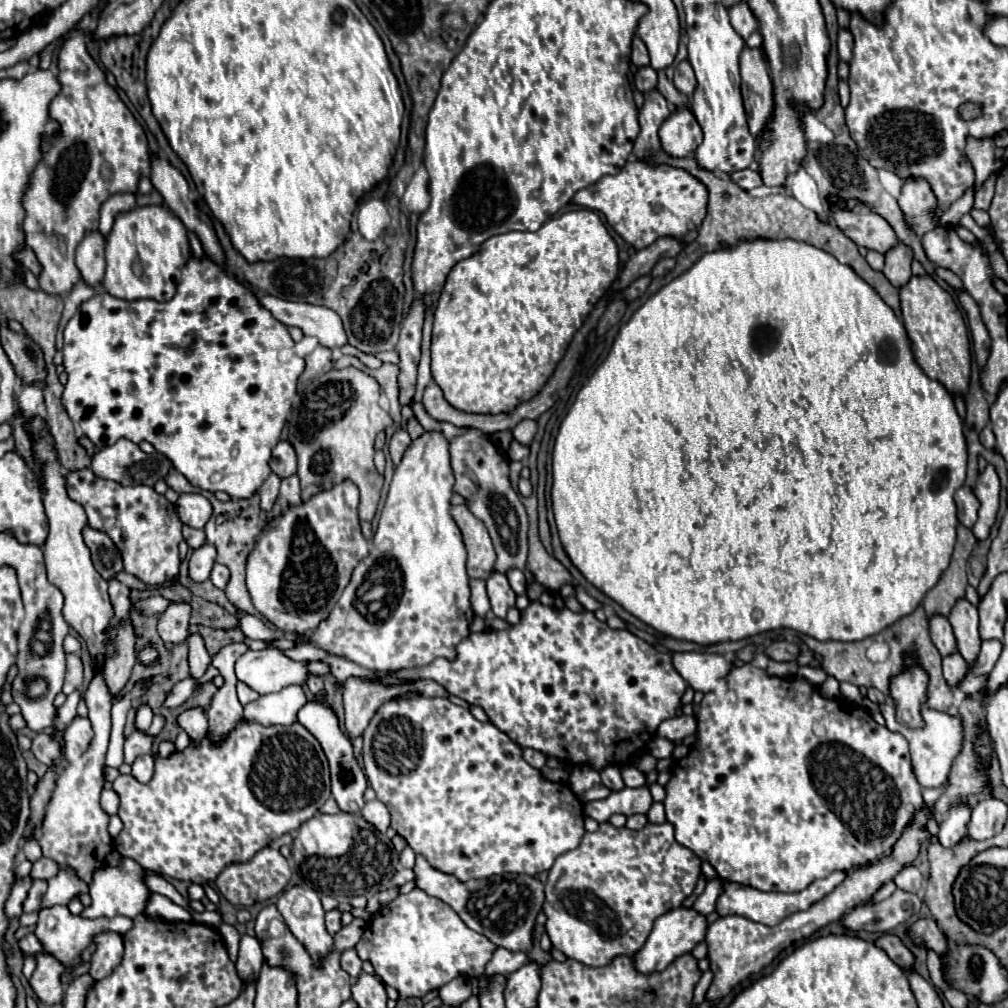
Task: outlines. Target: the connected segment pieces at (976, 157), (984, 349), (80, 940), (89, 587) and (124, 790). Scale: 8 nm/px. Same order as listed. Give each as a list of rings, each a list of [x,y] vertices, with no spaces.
[[[968,138],[968,146],[966,146],[966,154],[976,170],[976,184],[974,190],[978,190],[992,174],[998,174],[1002,168],[1002,160],[998,160],[994,156],[994,142],[992,138],[984,138],[984,140],[976,140],[976,138]]]
[[[958,290],[958,300],[960,300],[960,304],[968,316],[968,326],[970,326],[978,366],[984,366],[988,360],[988,354],[990,354],[990,336],[988,336],[988,330],[980,318],[978,304],[974,302],[974,298],[966,290]]]
[[[56,904],[56,906],[50,906],[50,908],[42,908],[38,912],[34,934],[40,940],[44,952],[52,954],[66,970],[70,970],[70,968],[76,968],[80,964],[80,956],[92,944],[94,936],[98,936],[102,932],[108,932],[108,930],[116,930],[116,932],[124,934],[130,928],[132,928],[132,920],[126,918],[126,916],[114,916],[114,918],[102,918],[102,920],[86,920],[84,916],[70,914],[68,906]]]
[[[22,384],[16,394],[16,406],[18,406],[18,412],[26,420],[26,432],[30,432],[30,438],[34,444],[34,460],[38,460],[38,466],[40,466],[44,508],[46,508],[46,516],[48,516],[48,524],[50,524],[48,538],[42,546],[48,580],[62,592],[62,596],[64,596],[62,616],[86,640],[90,656],[96,656],[96,654],[112,656],[114,642],[104,646],[104,638],[106,638],[104,628],[108,626],[108,622],[112,618],[108,582],[102,580],[102,576],[92,566],[90,550],[82,538],[82,528],[88,524],[86,514],[84,514],[84,508],[78,506],[74,500],[70,500],[70,496],[66,494],[66,478],[60,472],[60,460],[58,460],[58,454],[54,448],[54,440],[50,436],[46,418],[40,416],[40,412],[38,412],[40,404],[44,404],[42,386],[40,384]]]
[[[242,720],[220,744],[210,744],[210,740],[204,738],[200,748],[194,748],[190,744],[184,752],[174,752],[170,758],[156,756],[154,778],[148,784],[138,782],[134,776],[120,774],[114,780],[112,788],[120,796],[120,812],[118,812],[118,816],[120,816],[122,824],[124,824],[124,828],[118,834],[118,838],[114,840],[114,846],[122,854],[122,858],[132,858],[142,868],[146,868],[146,870],[150,870],[154,874],[162,874],[162,876],[168,876],[168,878],[186,880],[186,882],[194,882],[194,884],[202,884],[202,882],[208,882],[208,880],[216,880],[216,876],[222,872],[222,868],[226,868],[230,864],[252,860],[252,856],[258,850],[262,850],[264,846],[268,846],[270,840],[280,838],[282,834],[288,834],[288,832],[296,830],[302,822],[306,822],[316,812],[320,812],[322,804],[330,798],[330,768],[328,768],[328,760],[326,760],[326,754],[324,754],[322,746],[318,744],[318,740],[302,724],[296,722],[292,726],[260,726],[260,724]]]

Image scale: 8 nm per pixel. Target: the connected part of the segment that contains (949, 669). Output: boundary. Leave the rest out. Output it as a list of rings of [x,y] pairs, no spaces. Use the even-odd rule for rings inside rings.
[[[956,650],[950,656],[942,658],[942,668],[944,668],[944,678],[950,684],[950,688],[956,688],[956,684],[964,678],[968,664],[966,660],[962,660],[962,654]]]

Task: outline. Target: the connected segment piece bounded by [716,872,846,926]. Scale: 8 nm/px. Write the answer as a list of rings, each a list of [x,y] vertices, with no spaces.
[[[832,872],[830,876],[826,878],[820,878],[820,880],[814,880],[806,890],[802,892],[794,892],[794,894],[786,894],[786,892],[762,892],[762,890],[756,890],[756,888],[750,888],[750,886],[742,886],[742,884],[736,884],[736,882],[724,882],[722,886],[722,894],[716,902],[716,912],[720,916],[728,916],[728,914],[738,914],[738,916],[744,916],[748,920],[754,920],[754,922],[760,922],[760,924],[766,924],[766,926],[774,926],[778,922],[782,922],[786,916],[794,914],[794,912],[800,912],[800,910],[806,910],[810,908],[814,902],[822,900],[826,894],[830,894],[842,880],[846,878],[846,872]]]

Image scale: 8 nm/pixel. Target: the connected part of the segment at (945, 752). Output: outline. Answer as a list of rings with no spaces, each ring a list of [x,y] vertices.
[[[890,702],[880,704],[880,712],[886,720],[886,728],[892,732],[900,732],[908,740],[910,756],[912,756],[912,764],[914,764],[914,776],[918,776],[918,782],[924,788],[934,788],[934,786],[944,784],[948,774],[950,774],[950,766],[952,766],[954,758],[958,756],[960,746],[962,746],[962,722],[960,722],[960,718],[952,718],[946,712],[924,708],[922,718],[924,718],[926,726],[914,730],[914,728],[906,728],[906,726],[896,722],[894,706]]]

